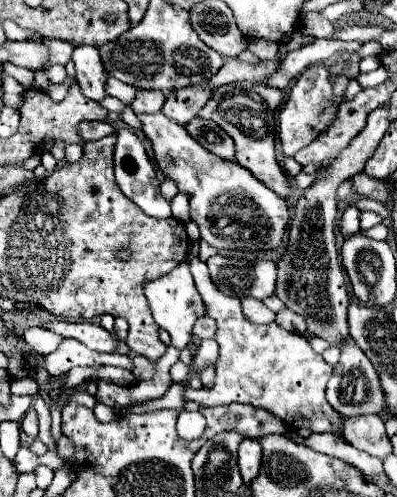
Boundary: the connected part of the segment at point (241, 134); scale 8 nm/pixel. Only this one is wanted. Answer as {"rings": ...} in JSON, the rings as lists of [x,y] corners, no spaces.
{"rings":[[[236,82],[226,84],[214,90],[212,98],[206,102],[206,106],[198,112],[200,118],[214,120],[218,126],[222,126],[236,144],[236,162],[244,168],[248,168],[260,182],[264,182],[270,190],[274,190],[282,198],[292,196],[290,180],[284,174],[282,166],[276,160],[274,152],[274,112],[282,104],[286,92],[280,88],[272,88],[266,84],[252,84],[252,82]]]}

